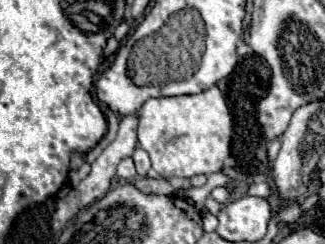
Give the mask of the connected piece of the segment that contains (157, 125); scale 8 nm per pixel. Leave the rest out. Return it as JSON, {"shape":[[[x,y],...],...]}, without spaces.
{"shape":[[[217,86],[191,96],[149,98],[139,112],[139,144],[147,150],[153,170],[167,180],[219,172],[231,152],[231,134],[231,112]]]}

